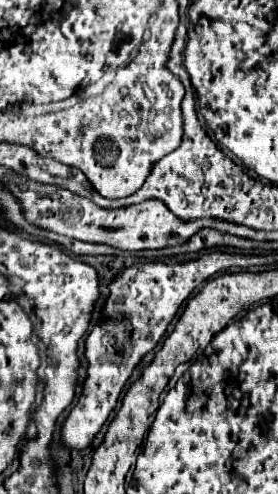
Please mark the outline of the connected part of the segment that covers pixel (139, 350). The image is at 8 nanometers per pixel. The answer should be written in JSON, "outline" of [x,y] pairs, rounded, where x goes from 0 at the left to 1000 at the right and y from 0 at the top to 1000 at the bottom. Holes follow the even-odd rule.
{"outline":[[[752,512],[709,528],[658,536],[586,536],[586,532],[522,532],[450,545],[399,577],[399,597],[371,626],[371,646],[335,662],[306,694],[306,723],[320,731],[320,763],[299,775],[299,796],[248,836],[227,860],[227,897],[248,909],[306,909],[327,901],[349,872],[385,852],[392,836],[414,828],[428,796],[450,771],[471,763],[471,751],[493,735],[558,706],[651,613],[759,557],[817,549],[824,540],[881,540],[881,520],[817,516],[817,512]],[[399,694],[414,715],[385,715]]]}

